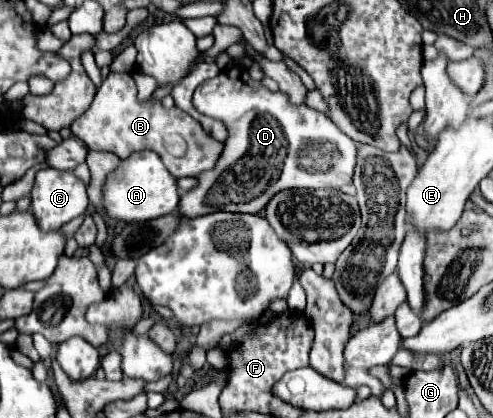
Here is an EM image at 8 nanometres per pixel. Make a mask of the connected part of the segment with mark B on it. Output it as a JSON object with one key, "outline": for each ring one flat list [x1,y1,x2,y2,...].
{"outline":[[109,73,109,77,97,89,89,109,71,123,71,131,75,137,87,143,89,149,111,151,121,159,127,159,135,151,151,149,161,155,165,167,177,179,197,177,203,171,211,171,225,147,179,107,165,109,161,101,139,101,135,81,129,73]]}

